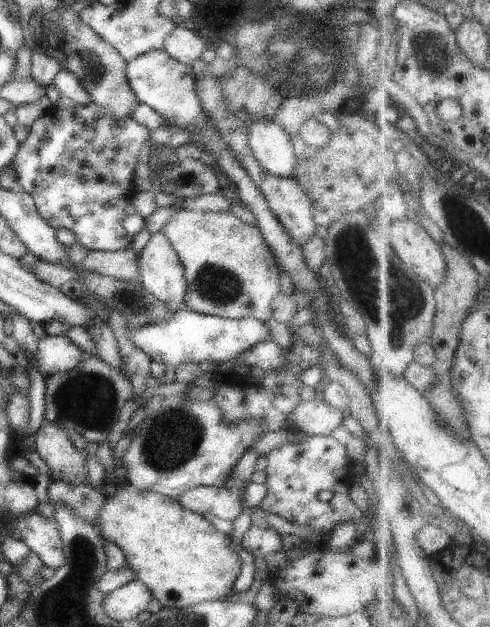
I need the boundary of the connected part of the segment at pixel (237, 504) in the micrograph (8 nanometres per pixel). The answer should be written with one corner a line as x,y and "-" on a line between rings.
200,485
183,493
178,502
189,511
195,513
214,514
218,518
233,522
242,514
243,504
236,492
226,487

